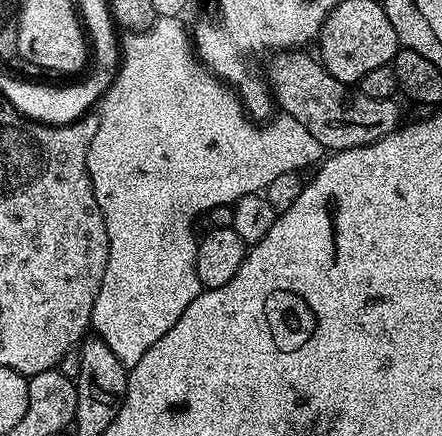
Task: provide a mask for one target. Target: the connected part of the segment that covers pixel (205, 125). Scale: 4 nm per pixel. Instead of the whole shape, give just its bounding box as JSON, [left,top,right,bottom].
[87,17,323,367]

